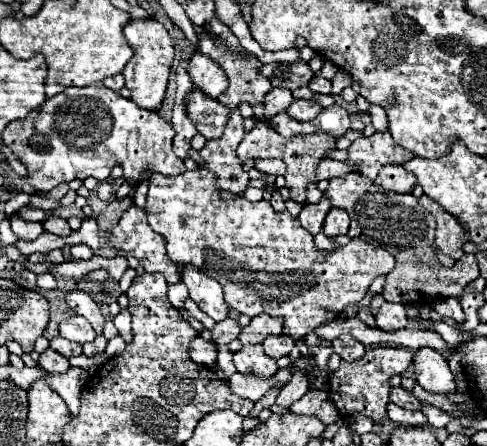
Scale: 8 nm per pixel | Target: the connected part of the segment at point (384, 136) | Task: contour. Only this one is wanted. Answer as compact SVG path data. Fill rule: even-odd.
M374 132L372 136L360 136L348 148L346 162L364 178L374 180L384 164L404 164L414 154L398 146L390 132Z

